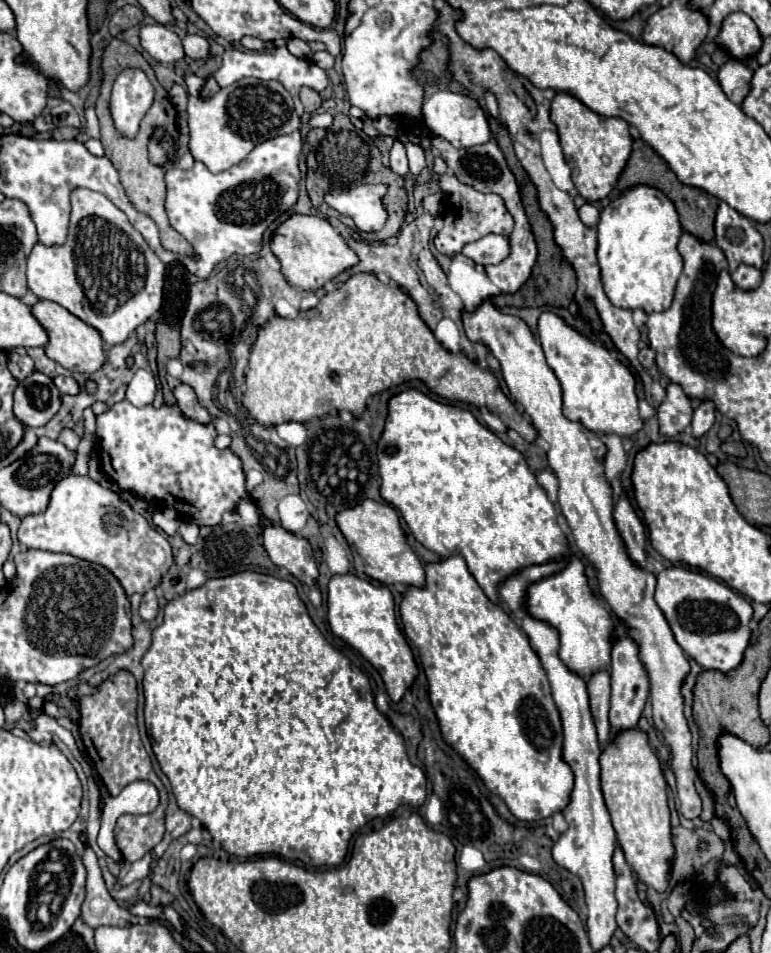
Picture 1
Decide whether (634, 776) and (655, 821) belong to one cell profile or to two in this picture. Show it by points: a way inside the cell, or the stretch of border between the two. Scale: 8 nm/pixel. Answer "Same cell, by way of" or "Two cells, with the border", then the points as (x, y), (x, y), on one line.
Same cell, by way of (654, 812)

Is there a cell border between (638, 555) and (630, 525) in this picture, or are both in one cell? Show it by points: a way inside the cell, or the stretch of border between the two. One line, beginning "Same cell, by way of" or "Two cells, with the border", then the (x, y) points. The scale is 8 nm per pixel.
Same cell, by way of (630, 539)

